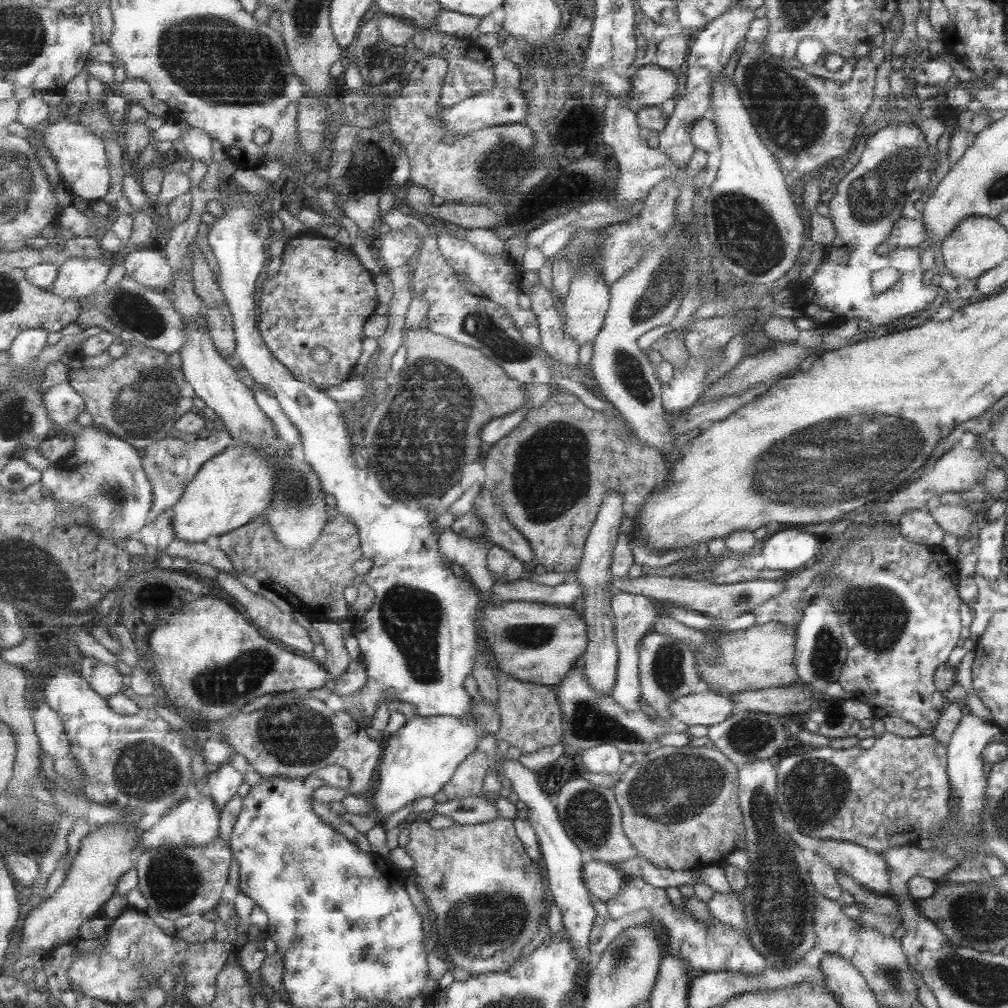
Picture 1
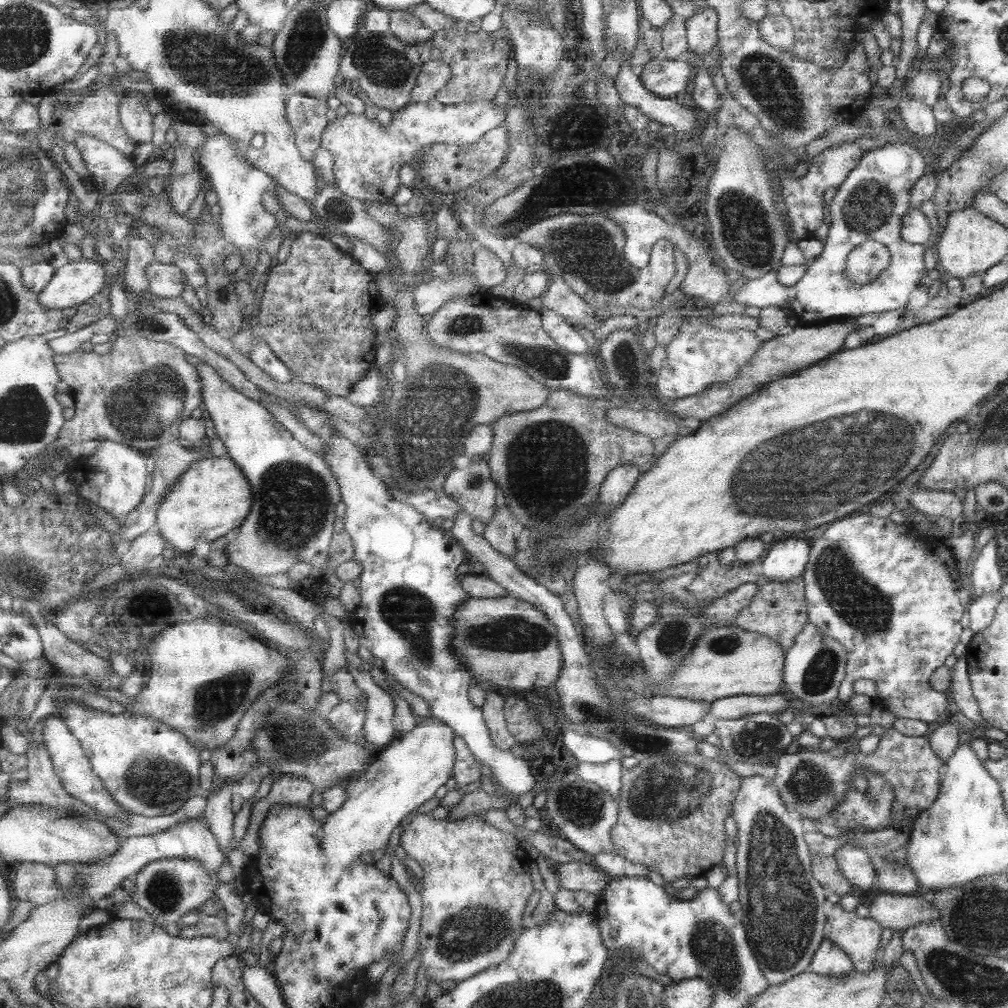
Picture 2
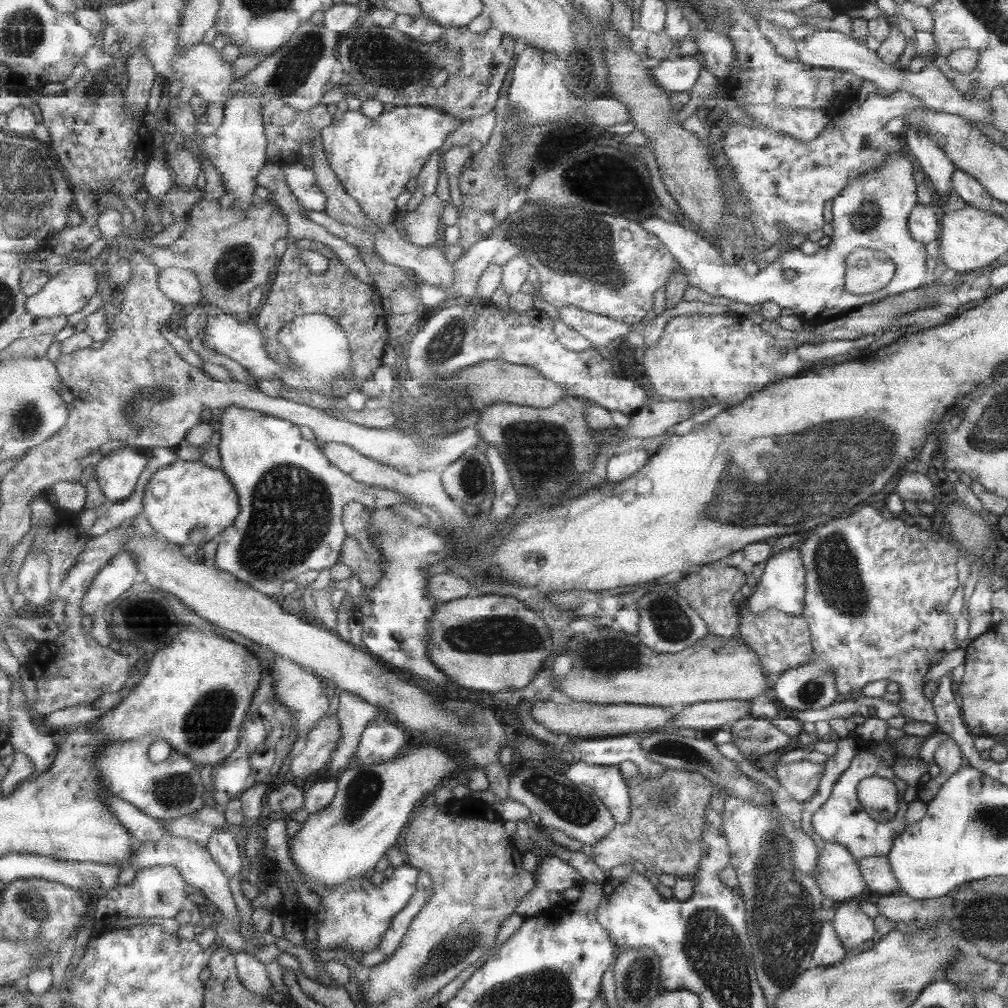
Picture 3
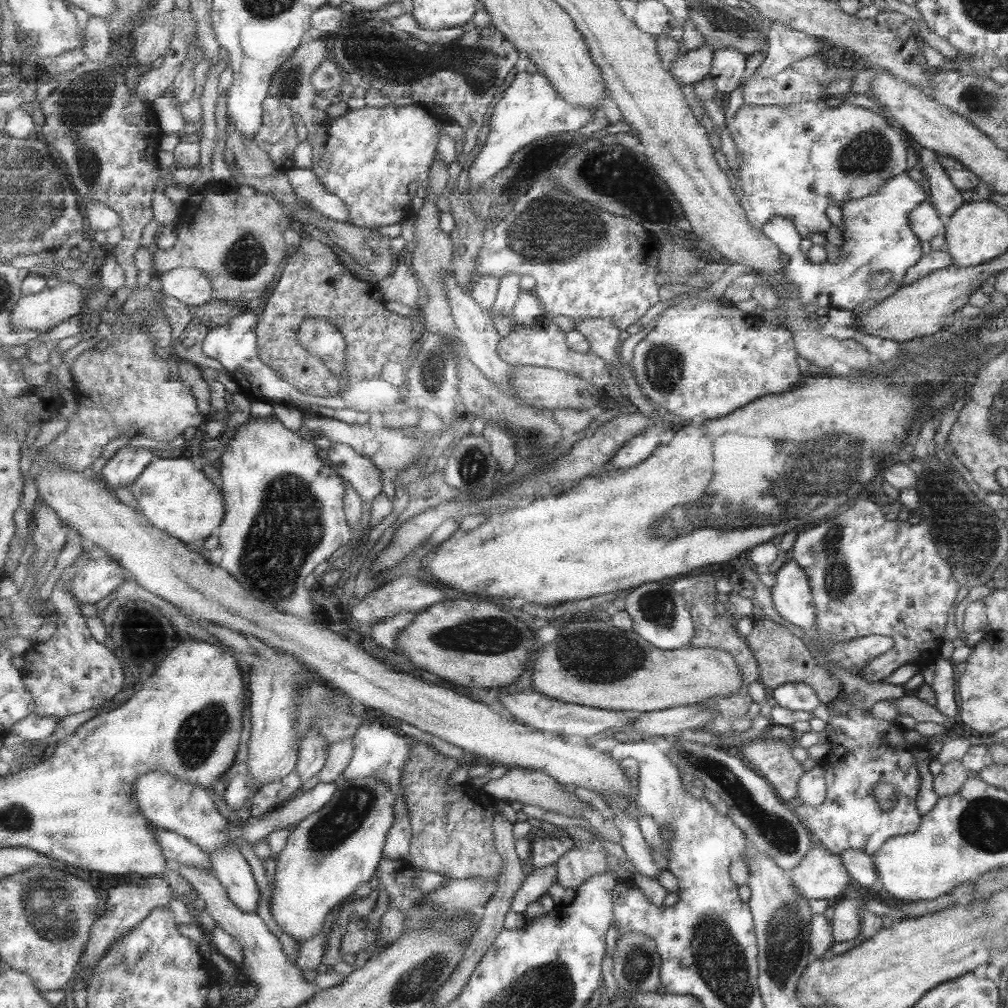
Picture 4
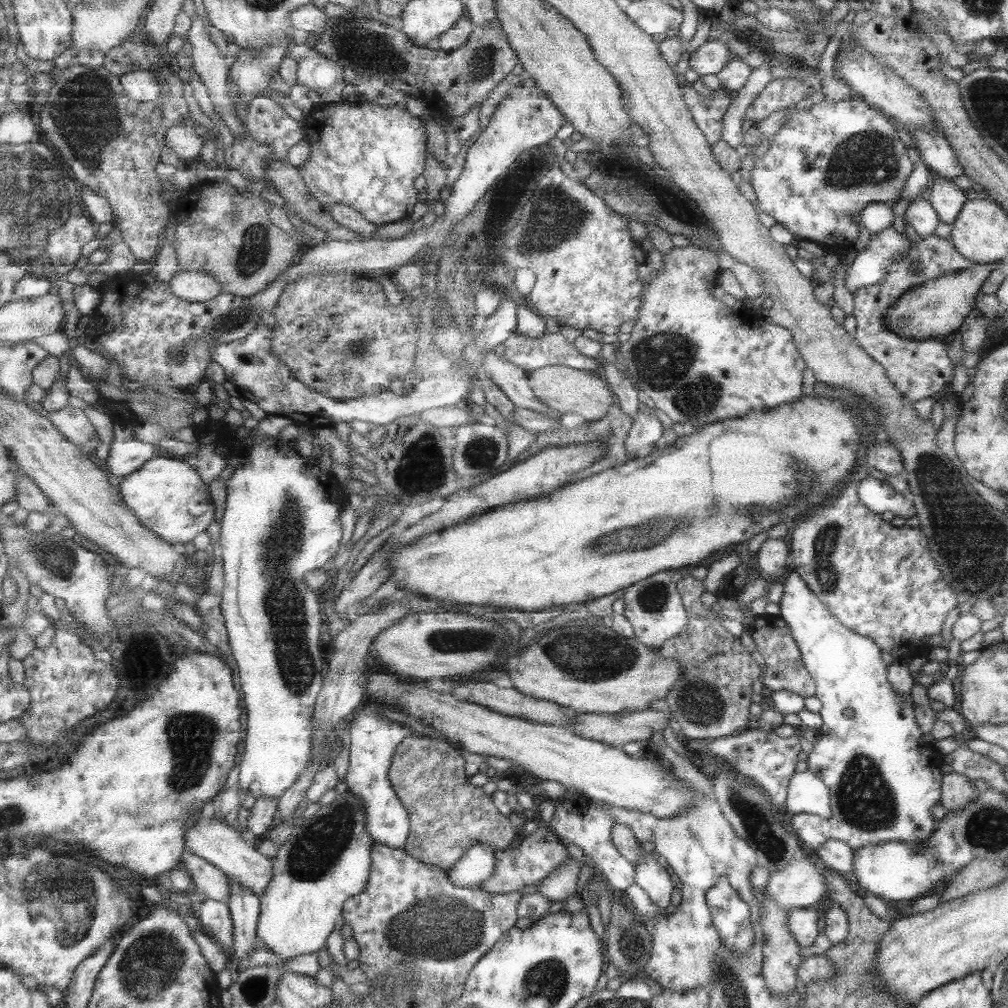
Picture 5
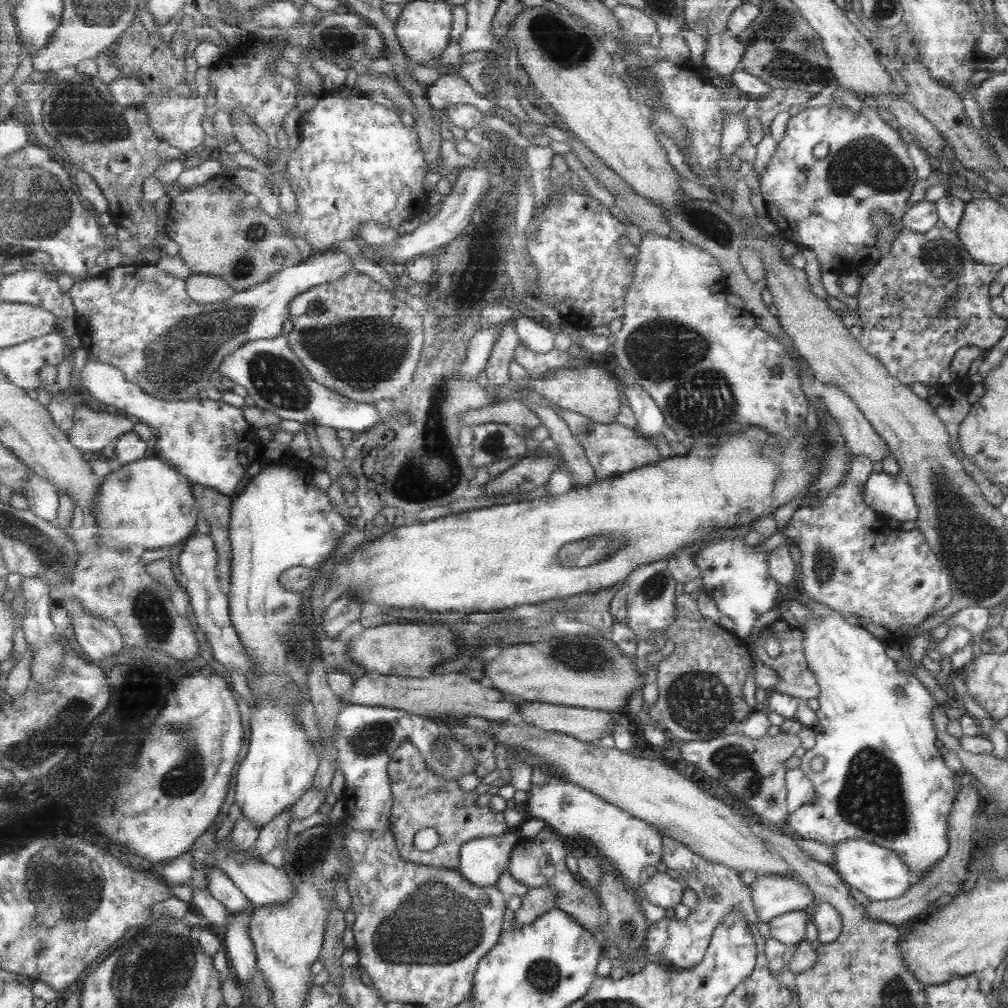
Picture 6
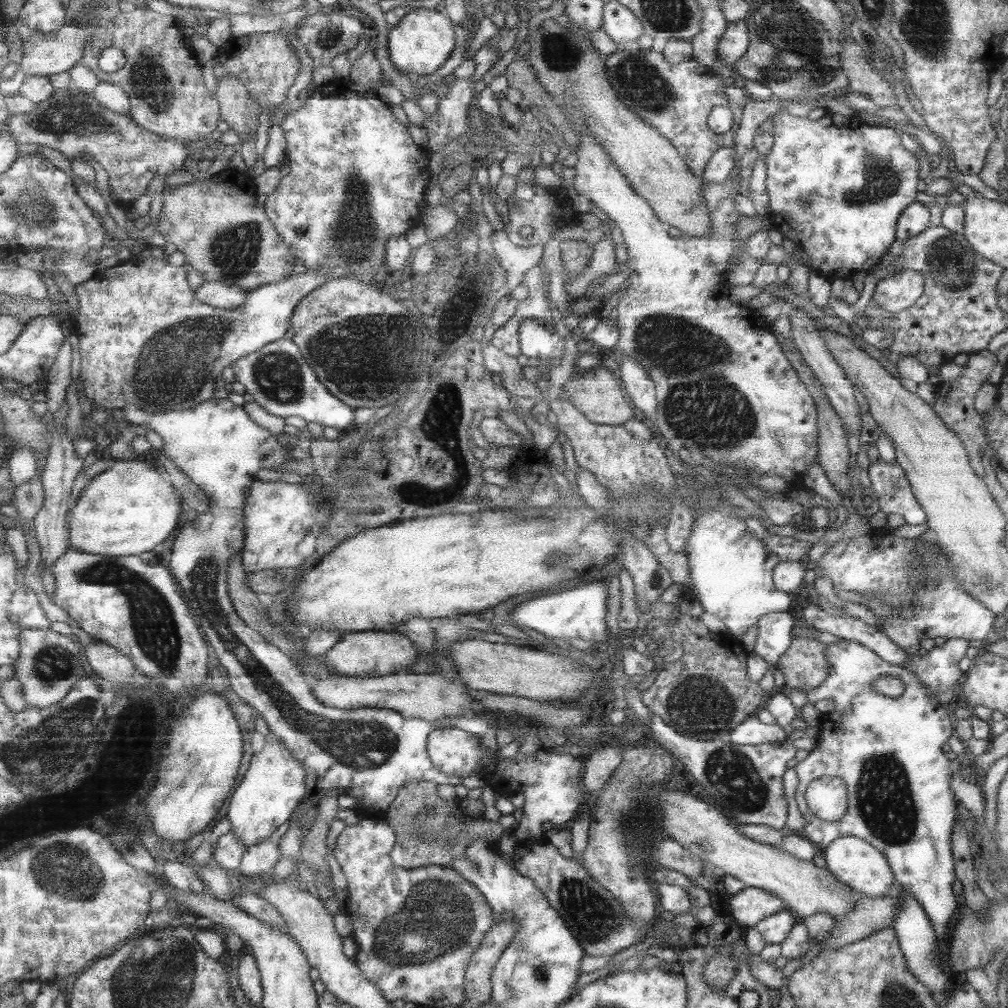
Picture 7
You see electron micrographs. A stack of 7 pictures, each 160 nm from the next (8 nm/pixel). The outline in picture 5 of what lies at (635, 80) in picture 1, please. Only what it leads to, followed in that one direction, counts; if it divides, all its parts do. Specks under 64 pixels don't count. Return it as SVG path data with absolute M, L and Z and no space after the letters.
M714 33L709 40L691 54L689 68L699 76L718 75L726 64L733 59L733 56L727 43L717 40L717 35Z

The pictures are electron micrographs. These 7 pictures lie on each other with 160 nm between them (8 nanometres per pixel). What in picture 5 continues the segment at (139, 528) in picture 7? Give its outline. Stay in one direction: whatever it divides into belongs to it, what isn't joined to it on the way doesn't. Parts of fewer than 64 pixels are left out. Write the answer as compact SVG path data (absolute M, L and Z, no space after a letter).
M155 456L137 472L123 477L119 483L119 490L125 500L125 504L133 510L146 527L149 527L149 530L178 547L191 542L201 532L206 533L207 528L215 522L215 504L213 504L208 485L201 480L199 472L184 459Z

